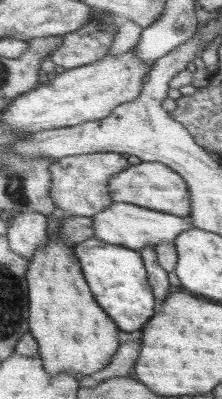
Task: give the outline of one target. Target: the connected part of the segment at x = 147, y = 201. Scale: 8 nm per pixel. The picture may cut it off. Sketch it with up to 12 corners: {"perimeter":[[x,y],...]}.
{"perimeter":[[140,162],[110,180],[111,199],[188,217],[187,181]]}

